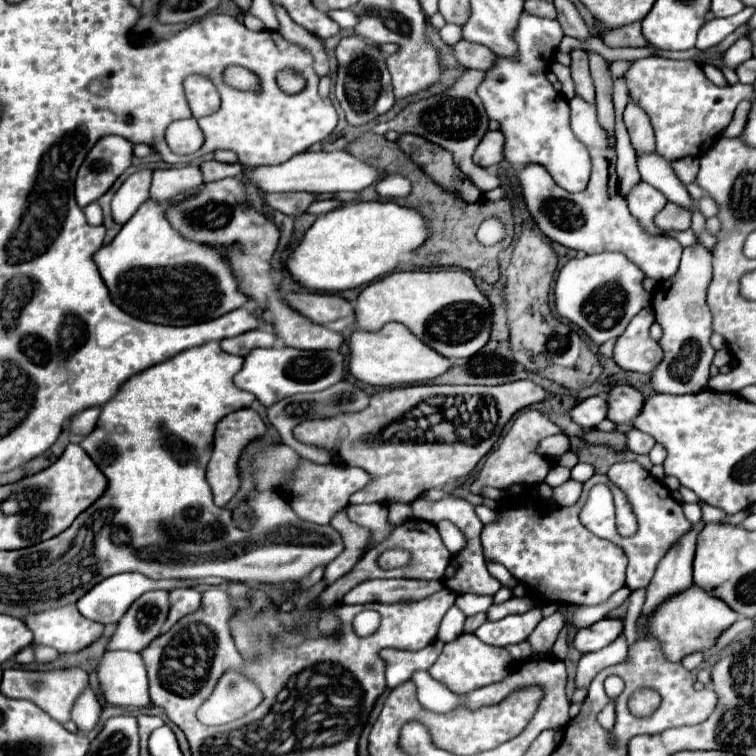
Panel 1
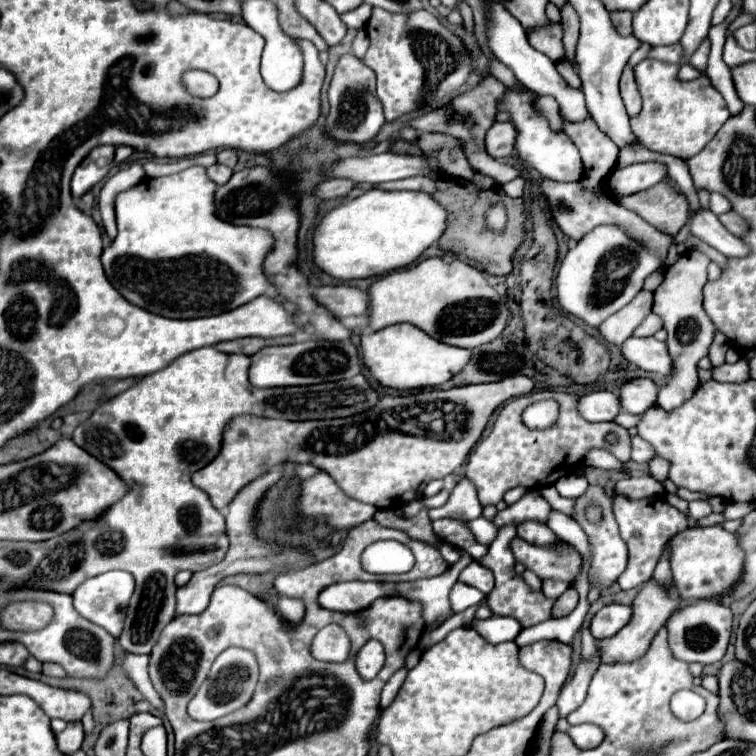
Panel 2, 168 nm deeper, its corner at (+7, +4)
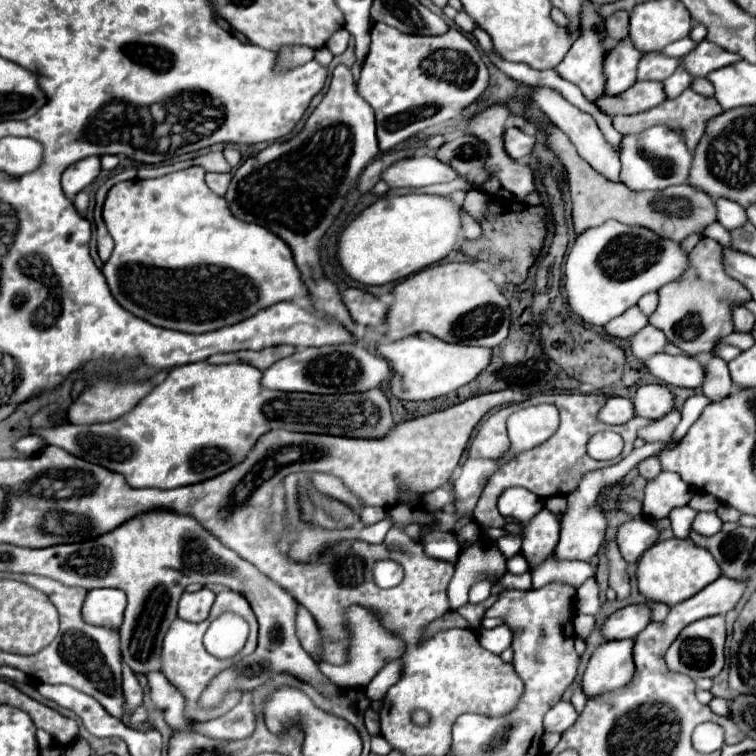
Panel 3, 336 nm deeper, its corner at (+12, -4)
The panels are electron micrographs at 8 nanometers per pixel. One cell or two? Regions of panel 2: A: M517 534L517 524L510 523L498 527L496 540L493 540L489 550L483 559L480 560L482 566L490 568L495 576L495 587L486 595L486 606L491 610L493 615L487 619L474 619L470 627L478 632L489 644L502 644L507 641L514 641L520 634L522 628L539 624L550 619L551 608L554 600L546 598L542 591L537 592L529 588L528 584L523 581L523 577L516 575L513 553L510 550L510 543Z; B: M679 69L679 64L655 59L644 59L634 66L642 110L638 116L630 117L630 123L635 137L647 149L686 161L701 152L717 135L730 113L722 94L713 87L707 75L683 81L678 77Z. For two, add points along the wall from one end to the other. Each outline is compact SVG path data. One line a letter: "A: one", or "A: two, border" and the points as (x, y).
A: two, border (493, 614), (512, 615), (522, 627)
B: one

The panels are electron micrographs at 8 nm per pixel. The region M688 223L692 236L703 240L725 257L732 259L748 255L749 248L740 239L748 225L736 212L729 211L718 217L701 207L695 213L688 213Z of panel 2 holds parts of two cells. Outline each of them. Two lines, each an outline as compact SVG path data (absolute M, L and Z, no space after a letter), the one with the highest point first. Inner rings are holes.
M701 207L695 213L688 213L688 223L692 236L703 240L725 257L732 259L748 255L747 245L740 237L730 234L713 212Z
M729 211L723 213L719 215L718 219L722 222L723 227L735 236L740 237L748 230L748 225L746 225L746 222L736 212Z

